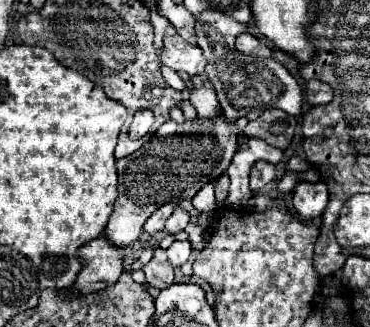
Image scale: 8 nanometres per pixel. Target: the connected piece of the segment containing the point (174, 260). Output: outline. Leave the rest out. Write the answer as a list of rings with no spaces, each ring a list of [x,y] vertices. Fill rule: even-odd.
[[[175,241],[169,249],[167,249],[167,257],[171,261],[173,267],[181,267],[191,255],[191,245],[187,241]]]

